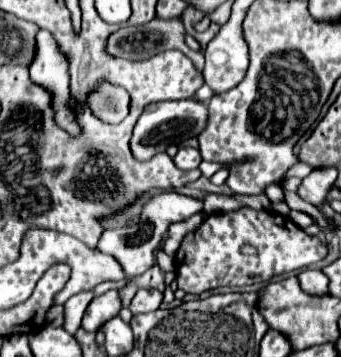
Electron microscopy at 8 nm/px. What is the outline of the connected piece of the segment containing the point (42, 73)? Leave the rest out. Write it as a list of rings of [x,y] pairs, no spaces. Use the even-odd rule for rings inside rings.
[[[46,30],[36,34],[36,56],[30,64],[32,80],[52,92],[52,106],[56,108],[56,122],[68,134],[78,136],[80,128],[74,120],[74,110],[70,108],[70,92],[68,92],[68,66],[64,56],[58,52],[56,40]]]

